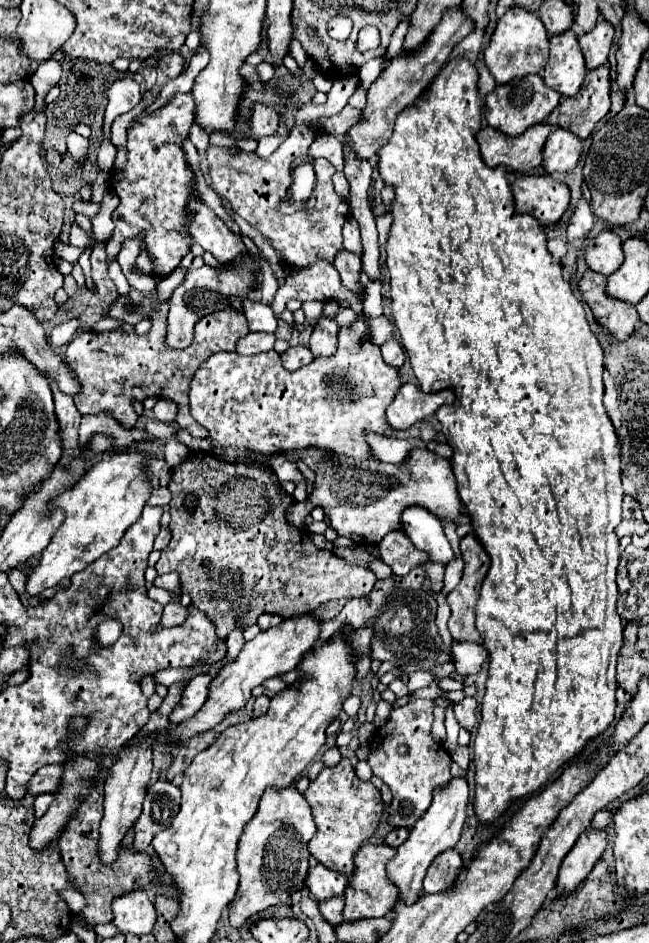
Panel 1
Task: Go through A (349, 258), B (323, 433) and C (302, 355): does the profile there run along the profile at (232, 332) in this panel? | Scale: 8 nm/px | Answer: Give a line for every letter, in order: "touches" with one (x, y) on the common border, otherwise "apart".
A: apart
B: touches (189, 389)
C: apart

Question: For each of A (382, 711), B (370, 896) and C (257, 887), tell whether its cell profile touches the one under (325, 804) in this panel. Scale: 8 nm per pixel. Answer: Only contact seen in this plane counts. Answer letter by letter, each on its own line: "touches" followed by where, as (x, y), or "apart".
A: apart
B: touches (353, 858)
C: touches (313, 820)

